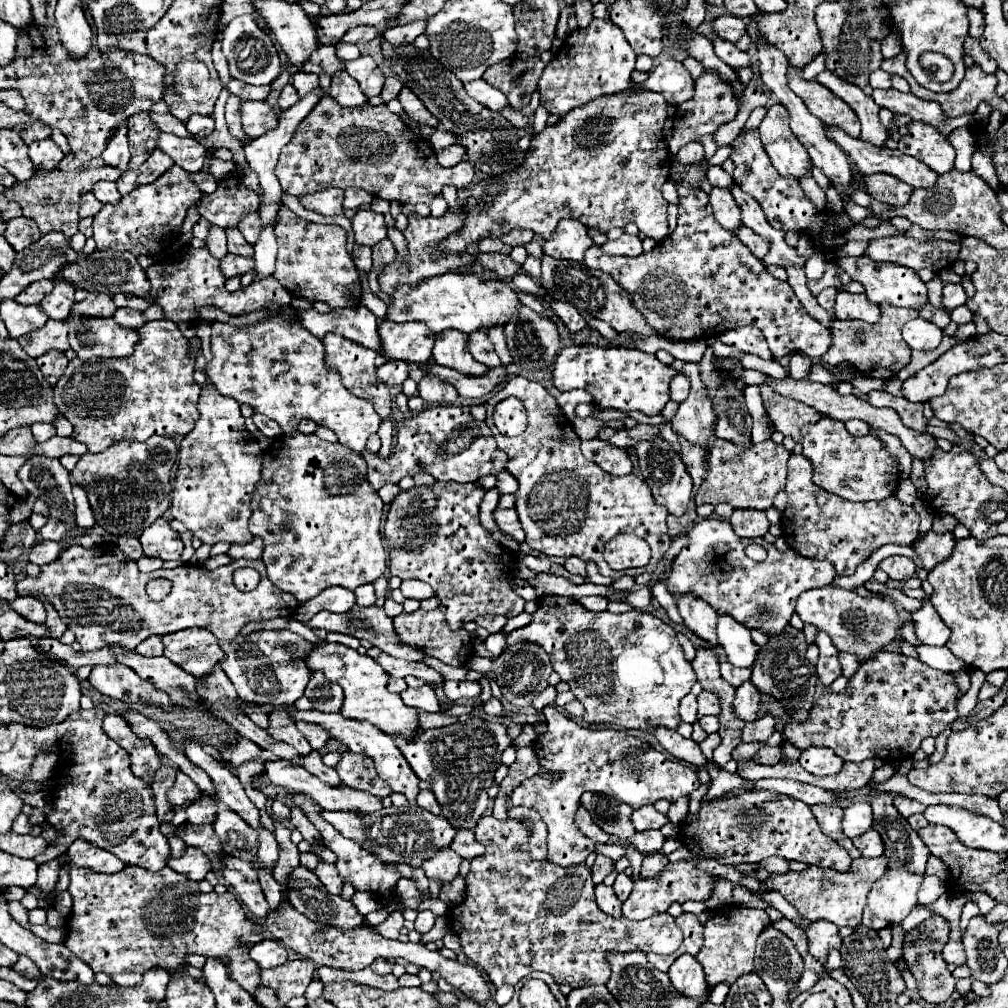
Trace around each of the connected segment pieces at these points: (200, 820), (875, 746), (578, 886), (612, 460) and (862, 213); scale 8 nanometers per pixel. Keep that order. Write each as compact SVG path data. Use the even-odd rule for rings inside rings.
M201 795L201 799L189 803L189 807L185 807L187 813L187 823L189 825L205 825L205 823L213 823L213 815L217 815L217 801L213 801L207 795Z
M881 651L869 663L859 665L843 693L821 693L805 723L787 721L783 737L799 749L811 745L829 747L843 761L865 761L871 757L903 761L911 759L925 737L939 735L959 717L959 695L961 691L953 673L931 669L923 661L903 653Z
M483 815L481 823L475 827L475 839L485 847L485 855L471 861L471 871L465 877L465 899L451 907L447 917L451 929L461 939L463 953L487 973L495 987L505 983L515 985L531 971L547 971L559 985L605 985L611 975L609 963L605 961L607 951L653 951L669 955L679 949L683 933L669 913L659 913L641 921L609 917L595 903L595 885L591 881L591 869L585 863L559 867L547 861L533 861L527 851L529 829L525 823L513 819L499 821Z
M597 439L583 441L581 451L583 451L585 459L597 463L609 475L629 475L633 469L633 463L627 455L627 449L615 447L611 443L597 445Z
M851 199L847 201L847 207L845 207L845 211L847 211L847 215L851 215L851 219L853 219L853 221L861 221L861 219L865 219L865 217L871 213L871 209L869 209L869 207L855 205Z

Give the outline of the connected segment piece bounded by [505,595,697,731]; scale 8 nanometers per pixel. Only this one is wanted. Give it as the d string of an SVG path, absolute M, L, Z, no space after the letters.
M545 595L539 599L539 609L531 615L531 623L511 631L507 635L505 647L517 641L537 643L549 653L553 669L563 681L569 683L573 695L585 705L583 719L587 723L615 723L625 729L643 731L651 731L657 725L675 729L681 721L677 711L679 701L691 691L693 683L697 681L691 663L685 659L683 649L677 643L675 629L649 611L633 609L621 615L611 611L593 613L571 597Z

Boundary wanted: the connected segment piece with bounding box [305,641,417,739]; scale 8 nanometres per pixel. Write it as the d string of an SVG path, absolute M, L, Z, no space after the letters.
M317 643L309 655L305 655L305 665L311 671L321 671L329 681L339 683L345 691L345 701L341 707L341 715L357 721L369 721L377 729L391 733L391 735L403 735L409 739L417 731L417 709L407 707L397 693L387 691L387 673L379 667L377 661L373 661L369 655L359 655L355 649L345 647L341 643Z

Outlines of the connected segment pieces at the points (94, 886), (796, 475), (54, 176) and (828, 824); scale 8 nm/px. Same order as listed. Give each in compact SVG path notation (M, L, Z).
M125 865L115 875L105 875L97 871L89 871L85 867L69 867L71 877L71 897L73 909L67 921L67 937L63 941L69 951L73 951L81 961L85 961L95 973L117 975L123 971L143 973L143 969L163 967L177 969L185 963L185 955L199 953L205 957L227 957L229 969L233 971L233 979L245 987L251 995L261 985L259 981L259 965L249 959L249 947L259 943L263 937L263 927L247 917L247 911L237 901L233 893L201 893L195 883L187 877L177 877L171 867L161 871L145 871L141 867Z
M791 455L789 463L789 475L787 475L787 509L783 511L783 521L781 521L781 529L783 529L783 539L787 541L787 545L797 551L803 557L809 559L829 559L837 571L837 575L853 575L855 567L859 563L863 563L875 549L879 549L885 543L895 543L895 545L911 545L917 535L919 535L919 517L915 513L913 507L907 507L903 503L899 503L893 495L883 499L883 501L865 501L865 503L853 503L853 501L845 501L821 487L817 487L813 483L813 465L805 455Z
M95 159L91 165L85 165L85 167L65 167L65 169L57 167L53 171L35 171L35 175L29 181L17 181L12 187L7 187L3 191L3 195L9 201L17 201L23 209L23 217L37 221L37 225L43 233L63 231L67 237L71 237L78 232L80 196L91 191L93 183L97 183L101 179L117 181L119 175L121 175L121 171L117 171L117 167L109 167L109 165L101 163L99 159Z
M813 805L811 807L813 815L817 817L821 831L825 835L829 835L831 839L843 839L845 833L841 831L841 823L843 823L843 809L841 807L827 807L827 805Z

